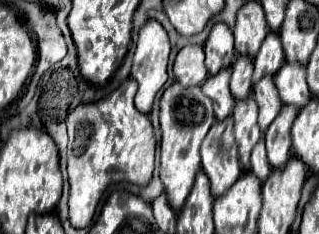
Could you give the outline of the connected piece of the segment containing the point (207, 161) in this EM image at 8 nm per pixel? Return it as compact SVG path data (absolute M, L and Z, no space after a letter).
M231 116L225 120L217 120L209 134L201 144L201 160L203 172L211 182L211 194L223 196L231 184L243 174L235 136L233 136L233 120Z

